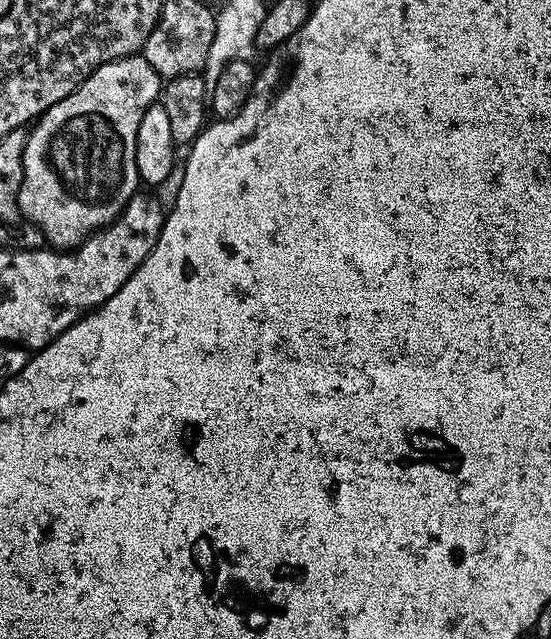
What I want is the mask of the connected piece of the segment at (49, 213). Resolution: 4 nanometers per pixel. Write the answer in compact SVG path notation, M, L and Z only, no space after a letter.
M142 55L118 57L116 61L110 61L101 67L97 67L97 71L90 73L72 93L65 95L65 99L61 99L61 103L53 103L53 107L46 109L42 117L34 122L33 128L35 130L32 128L28 132L25 151L23 152L23 178L19 188L19 210L27 216L28 221L33 222L42 231L44 242L55 247L78 246L86 241L92 233L97 233L103 226L110 225L119 216L119 212L127 206L129 199L135 196L141 185L137 163L135 162L137 127L141 127L141 115L145 115L147 108L156 104L160 97L161 78L157 75L157 71L153 71L153 67L149 67L149 63Z

